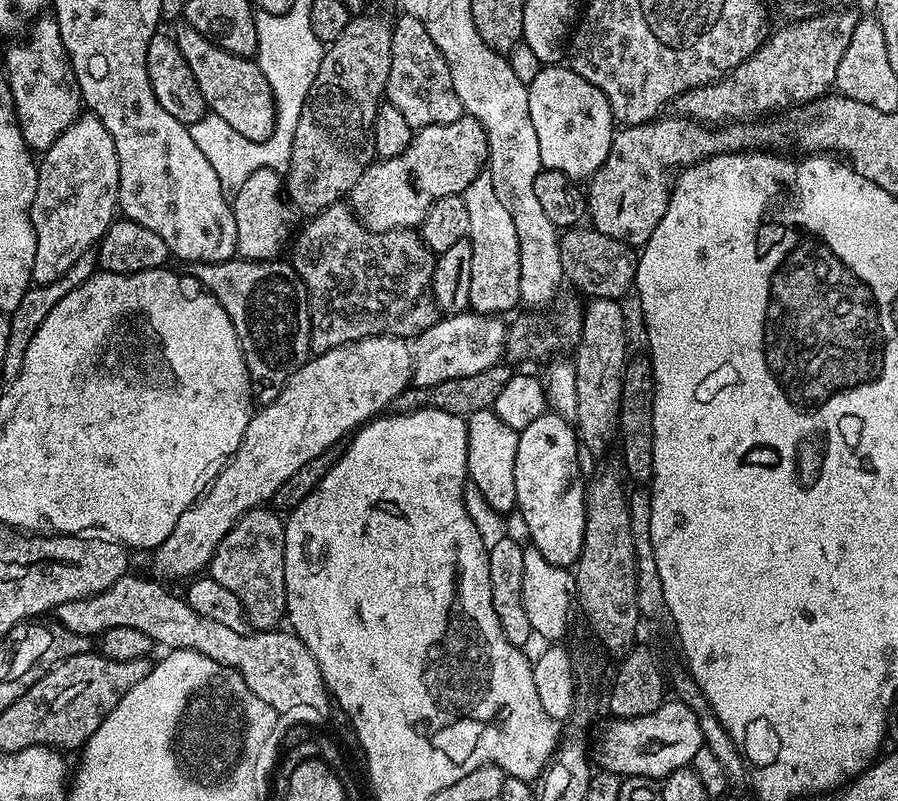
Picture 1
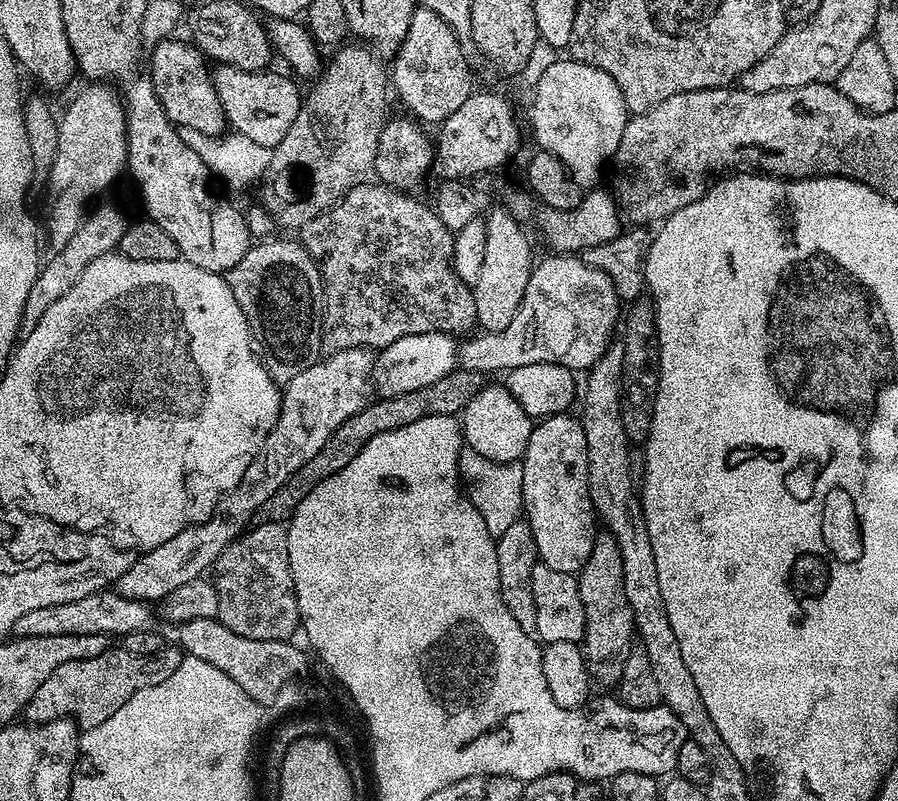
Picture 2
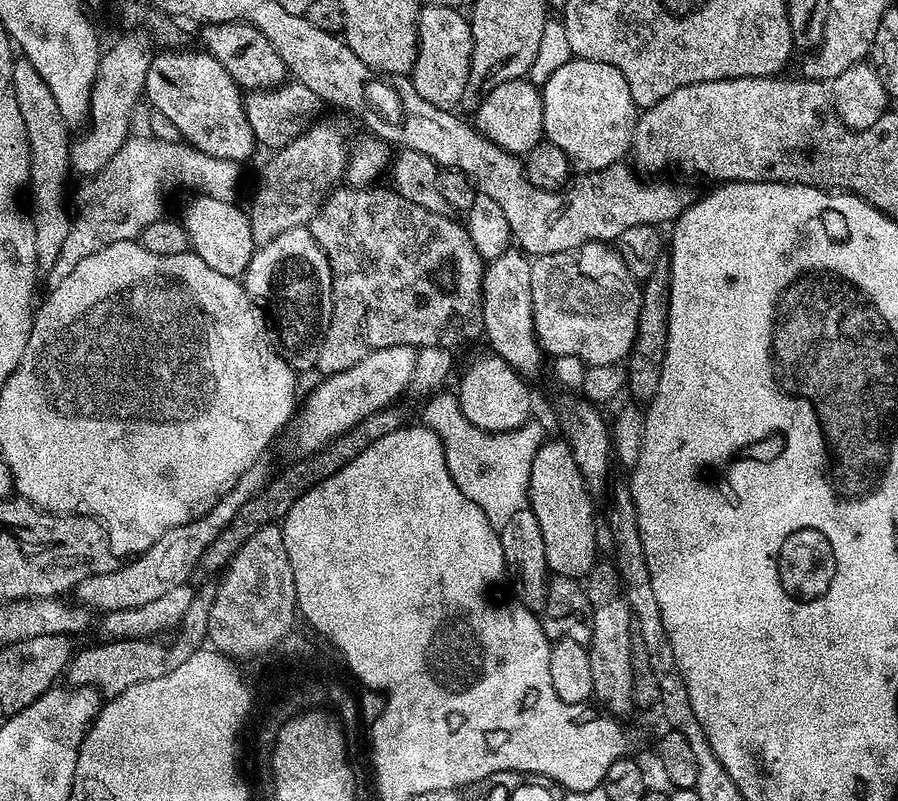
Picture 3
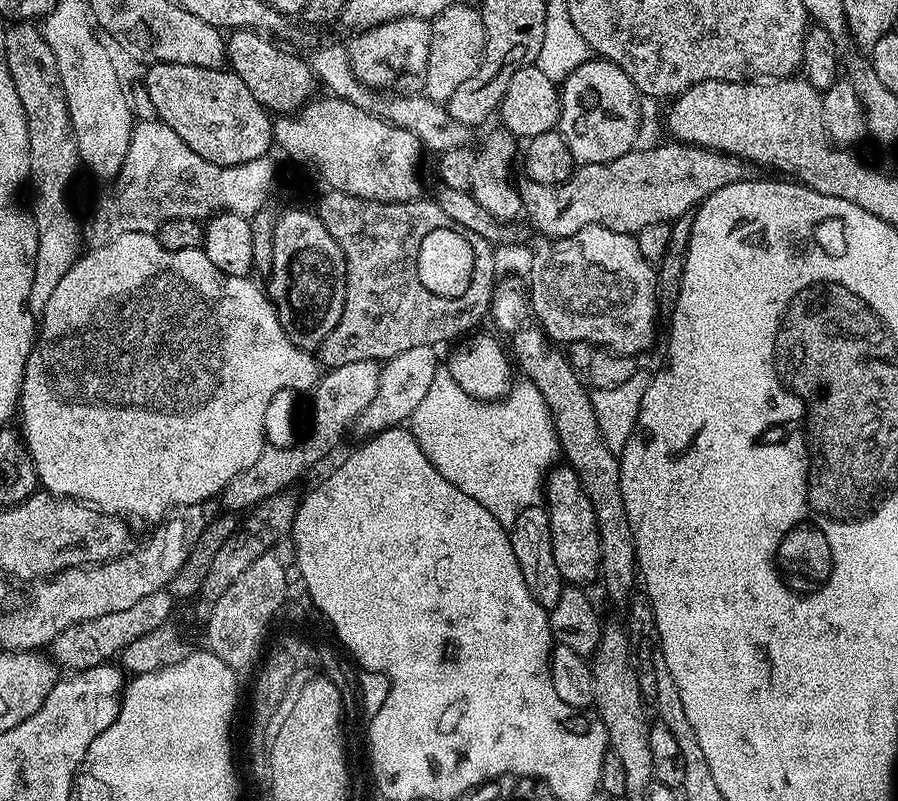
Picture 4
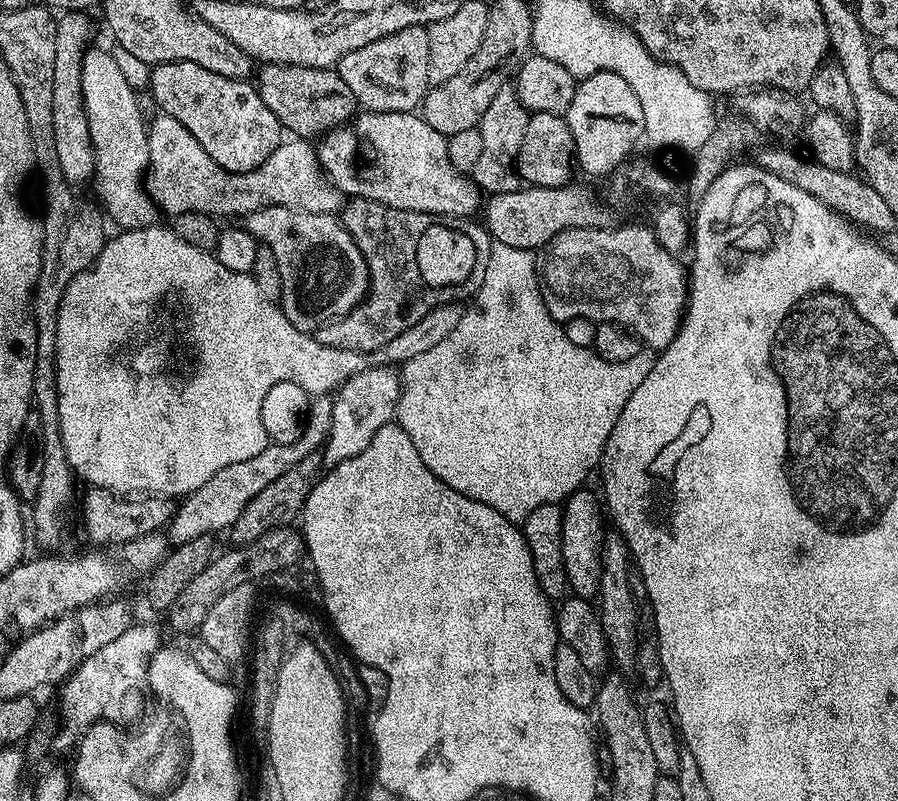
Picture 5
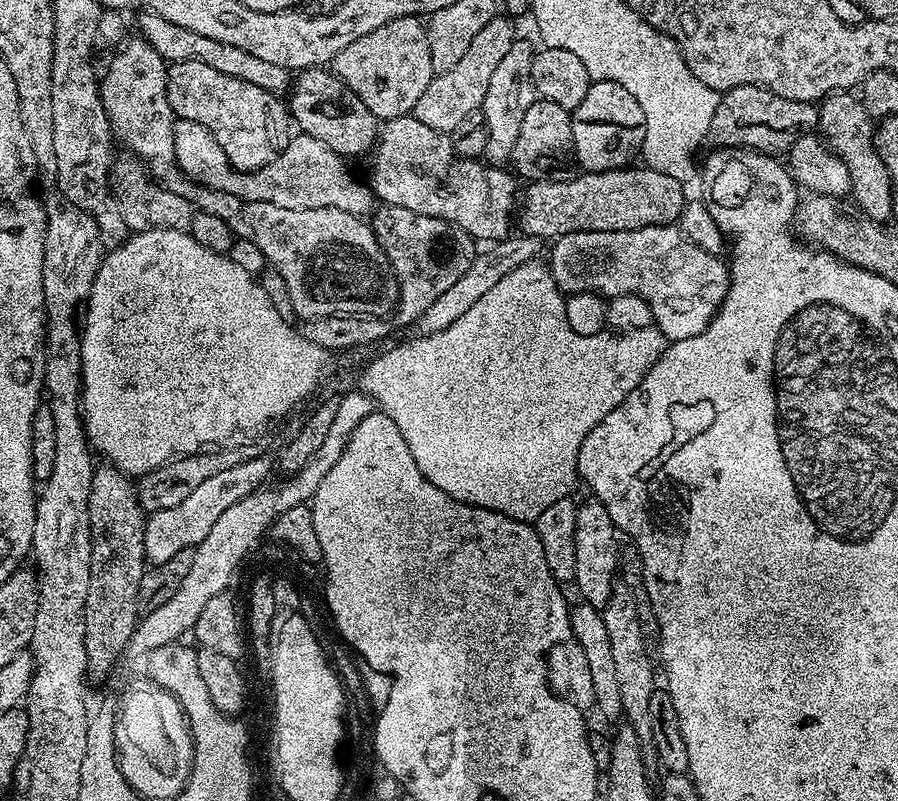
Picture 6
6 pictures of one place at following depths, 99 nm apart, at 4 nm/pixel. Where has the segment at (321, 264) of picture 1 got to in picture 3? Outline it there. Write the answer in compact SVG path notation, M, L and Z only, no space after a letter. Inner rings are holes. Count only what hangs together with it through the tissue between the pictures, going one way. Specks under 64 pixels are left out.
M337 186L324 201L322 207L313 212L310 227L318 246L328 255L328 261L332 267L332 313L330 314L330 326L324 331L320 339L320 349L316 355L315 371L320 371L321 377L333 376L342 370L350 370L354 362L362 362L366 354L374 354L374 350L382 350L386 346L410 346L417 350L422 348L450 348L459 349L459 344L467 340L481 339L484 336L484 319L482 318L482 282L486 261L474 250L474 242L470 242L470 234L463 223L455 224L451 215L439 216L422 206L414 206L414 202L406 202L402 194L398 194L391 187L365 186L353 188L351 186Z

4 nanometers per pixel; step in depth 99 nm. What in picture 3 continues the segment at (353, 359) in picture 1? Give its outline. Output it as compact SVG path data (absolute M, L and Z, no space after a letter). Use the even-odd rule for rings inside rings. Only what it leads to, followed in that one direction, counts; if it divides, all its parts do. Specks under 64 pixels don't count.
M261 462L250 466L250 470L246 470L246 474L239 476L232 489L222 494L222 498L208 512L188 524L162 534L162 538L158 538L158 542L154 542L150 550L131 557L106 574L94 574L83 580L74 589L75 599L89 610L107 614L143 606L146 602L169 593L171 589L189 583L192 580L192 571L195 573L199 569L202 554L206 554L206 548L210 546L210 542L217 540L222 530L226 530L226 526L230 526L230 522L240 513L242 506L246 506L250 498L257 496L266 487L270 479L266 464Z

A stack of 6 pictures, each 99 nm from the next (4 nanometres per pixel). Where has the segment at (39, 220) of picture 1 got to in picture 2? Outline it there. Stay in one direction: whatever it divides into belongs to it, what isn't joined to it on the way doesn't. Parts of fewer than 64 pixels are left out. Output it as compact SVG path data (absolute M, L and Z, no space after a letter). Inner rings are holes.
M92 82L87 85L68 104L68 109L58 116L58 154L48 167L48 240L53 249L59 250L74 238L74 230L82 226L84 217L90 211L90 205L99 201L100 196L125 171L128 162L128 123L124 113L124 101L115 87L104 82Z

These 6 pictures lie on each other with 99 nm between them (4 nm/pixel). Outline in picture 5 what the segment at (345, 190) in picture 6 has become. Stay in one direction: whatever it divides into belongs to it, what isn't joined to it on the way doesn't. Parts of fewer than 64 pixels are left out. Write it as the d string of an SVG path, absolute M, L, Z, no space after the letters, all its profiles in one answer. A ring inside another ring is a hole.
M160 112L151 117L148 129L150 162L143 179L147 199L153 200L169 217L187 212L204 212L207 216L243 218L270 206L293 208L295 212L326 212L336 214L346 203L344 193L332 187L320 169L320 158L307 139L285 139L262 166L249 172L227 172L202 146L198 138L170 114Z

